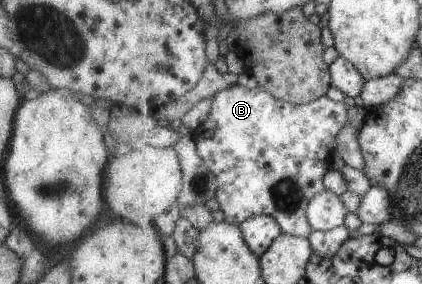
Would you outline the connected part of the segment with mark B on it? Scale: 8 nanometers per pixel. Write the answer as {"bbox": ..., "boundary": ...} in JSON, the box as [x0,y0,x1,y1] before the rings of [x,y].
{"bbox":[195,85,349,238],"boundary":[[[238,85],[229,86],[213,94],[210,99],[212,99],[212,111],[203,123],[204,126],[200,128],[202,134],[195,134],[195,142],[198,144],[198,154],[202,156],[202,160],[206,162],[208,168],[210,168],[216,176],[218,189],[215,192],[215,199],[219,202],[220,210],[225,216],[224,221],[229,224],[242,225],[244,220],[247,220],[250,216],[258,214],[267,215],[272,216],[280,224],[283,232],[292,234],[293,236],[300,236],[301,238],[309,238],[314,231],[312,230],[312,226],[308,224],[306,208],[308,208],[312,196],[315,196],[318,192],[325,191],[324,176],[331,170],[331,155],[336,148],[336,138],[338,138],[340,130],[342,130],[342,128],[346,126],[346,122],[348,122],[349,107],[343,102],[334,102],[334,100],[330,100],[328,96],[322,96],[318,98],[318,100],[306,104],[292,104],[275,98],[270,92],[267,92],[260,86],[253,90],[248,90],[248,88],[243,88]]]}

